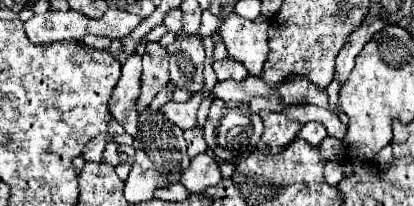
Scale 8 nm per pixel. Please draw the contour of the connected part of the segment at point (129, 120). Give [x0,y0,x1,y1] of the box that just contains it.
[109,52,141,136]

